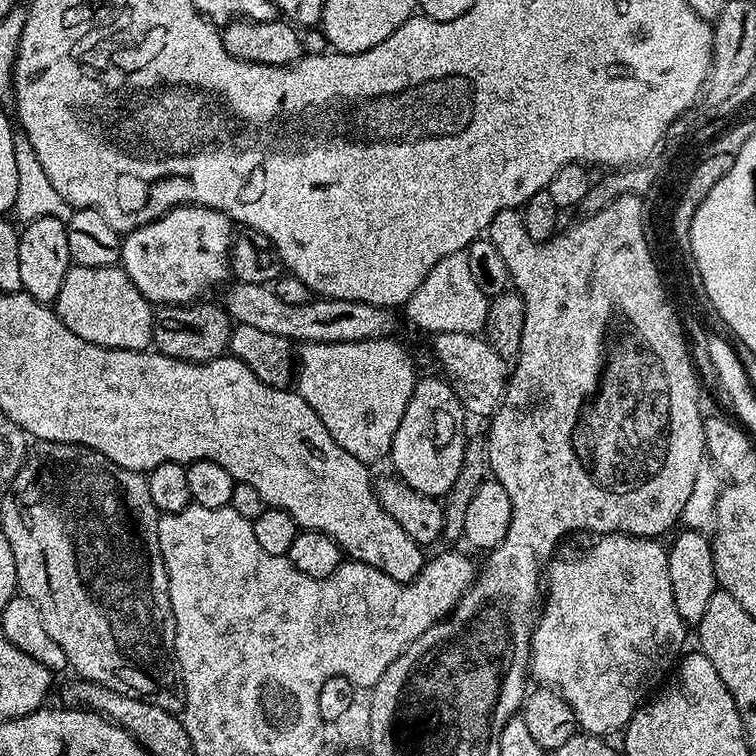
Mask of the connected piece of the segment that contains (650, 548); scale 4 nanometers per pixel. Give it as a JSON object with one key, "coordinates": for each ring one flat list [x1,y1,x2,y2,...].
{"coordinates":[[604,534,599,537,596,548,592,548,577,564,556,564,550,568,552,581,546,584,546,599,538,616,538,623,532,630,532,658,530,676,537,685,558,692,574,710,576,722,581,733,589,736,607,737,607,732,619,733,627,725,636,709,645,703,648,691,651,693,673,671,678,657,684,652,686,625,674,606,674,590,670,590,670,570,668,569,668,550,659,539,646,536,626,536,623,534]]}

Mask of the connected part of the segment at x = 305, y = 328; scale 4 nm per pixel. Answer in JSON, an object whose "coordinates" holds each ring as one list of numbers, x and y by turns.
{"coordinates":[[240,281,231,284,233,285,224,294,222,304,235,323,257,327,258,330,278,334,279,337,302,344,391,340,400,328,401,313,394,308,379,308,357,300,327,298,313,298,310,303,294,304,283,302,282,298,278,298,275,289,265,284]]}

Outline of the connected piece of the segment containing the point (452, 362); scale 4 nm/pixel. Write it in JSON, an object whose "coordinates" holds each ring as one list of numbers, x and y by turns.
{"coordinates":[[438,332,431,337,431,340,432,352,440,363,439,371,454,390,465,413,469,417,491,418,500,408,506,381,510,375,506,361,494,351,483,335,475,332]]}

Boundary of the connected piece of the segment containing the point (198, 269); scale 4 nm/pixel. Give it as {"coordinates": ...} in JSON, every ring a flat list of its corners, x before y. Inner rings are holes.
{"coordinates":[[182,204,165,216,127,233,120,245,119,267,153,306,187,306,199,301,207,288,230,276,234,222,225,212]]}

